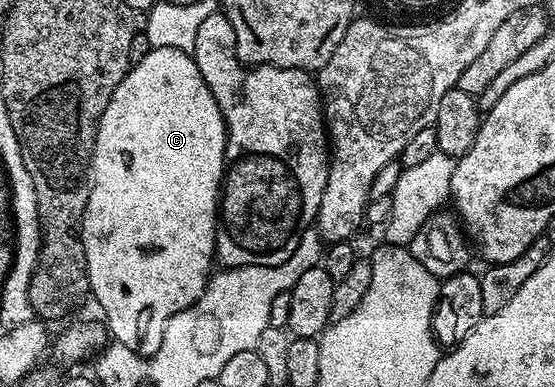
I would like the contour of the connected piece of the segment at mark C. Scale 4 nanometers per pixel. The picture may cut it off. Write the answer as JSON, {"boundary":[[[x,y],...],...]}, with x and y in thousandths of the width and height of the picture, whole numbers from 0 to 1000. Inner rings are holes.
{"boundary":[[[272,121],[270,134],[227,186],[223,209],[216,209],[216,220],[209,220],[209,230],[180,302],[169,367],[169,403],[162,411],[159,455],[162,496],[155,522],[155,548],[148,563],[148,630],[162,718],[162,762],[177,780],[178,798],[191,811],[187,832],[204,884],[238,902],[247,917],[258,922],[277,917],[281,902],[288,897],[295,850],[306,822],[317,809],[339,798],[339,788],[351,783],[368,757],[371,731],[378,721],[382,693],[389,680],[386,625],[393,599],[396,475],[404,460],[405,416],[407,326],[404,302],[396,292],[396,271],[389,271],[389,251],[382,251],[382,230],[375,230],[375,220],[368,220],[368,199],[360,199],[360,178],[353,178],[348,140],[324,127]]]}

